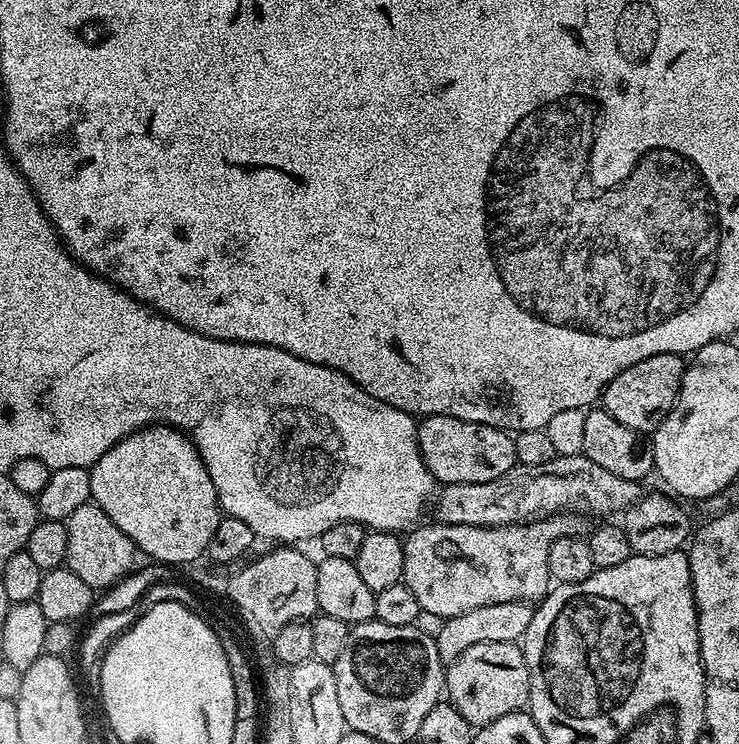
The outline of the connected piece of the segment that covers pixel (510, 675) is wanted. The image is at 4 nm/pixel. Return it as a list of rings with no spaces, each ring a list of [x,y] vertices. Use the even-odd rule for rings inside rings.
[[[482,642],[462,650],[456,660],[451,661],[446,668],[446,700],[474,726],[483,726],[494,722],[503,716],[511,716],[519,713],[528,702],[528,683],[530,674],[526,666],[523,647],[513,642]]]

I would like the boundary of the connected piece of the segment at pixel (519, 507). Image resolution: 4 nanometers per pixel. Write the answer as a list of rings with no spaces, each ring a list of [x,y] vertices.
[[[555,456],[543,466],[526,466],[517,464],[502,478],[494,478],[494,482],[462,482],[461,484],[445,484],[435,493],[435,519],[442,524],[454,526],[478,526],[479,528],[497,528],[507,524],[527,524],[533,520],[542,520],[557,514],[585,514],[597,512],[600,518],[608,518],[611,512],[623,513],[642,495],[642,484],[639,480],[618,478],[618,474],[610,474],[610,470],[602,470],[598,462],[590,462],[585,456]]]

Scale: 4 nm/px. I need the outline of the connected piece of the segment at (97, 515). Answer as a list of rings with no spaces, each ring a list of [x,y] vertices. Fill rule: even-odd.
[[[89,502],[86,506],[78,506],[74,514],[66,521],[68,525],[68,537],[66,538],[66,567],[86,586],[94,590],[107,590],[114,587],[121,579],[127,576],[137,567],[136,556],[138,549],[136,544],[106,514],[97,504]]]

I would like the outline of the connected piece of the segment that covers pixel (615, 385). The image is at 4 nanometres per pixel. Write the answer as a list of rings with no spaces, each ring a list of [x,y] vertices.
[[[650,354],[634,366],[626,366],[605,386],[602,393],[602,407],[607,410],[622,426],[641,434],[651,434],[664,421],[664,413],[674,406],[680,393],[686,360],[678,354]]]

